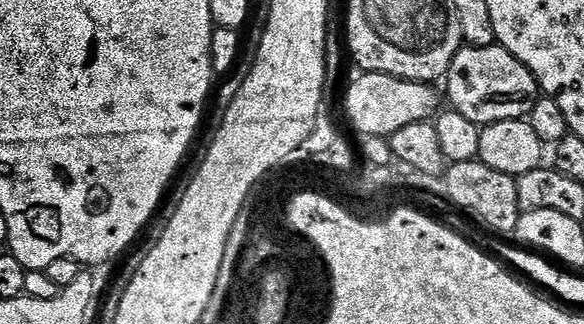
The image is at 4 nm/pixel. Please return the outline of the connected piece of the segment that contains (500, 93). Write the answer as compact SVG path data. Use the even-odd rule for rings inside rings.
M500 44L492 46L471 46L459 50L450 61L450 73L444 79L446 94L450 97L453 113L472 120L480 128L491 126L493 122L516 122L525 119L538 103L540 87L534 74L516 56L512 56Z

